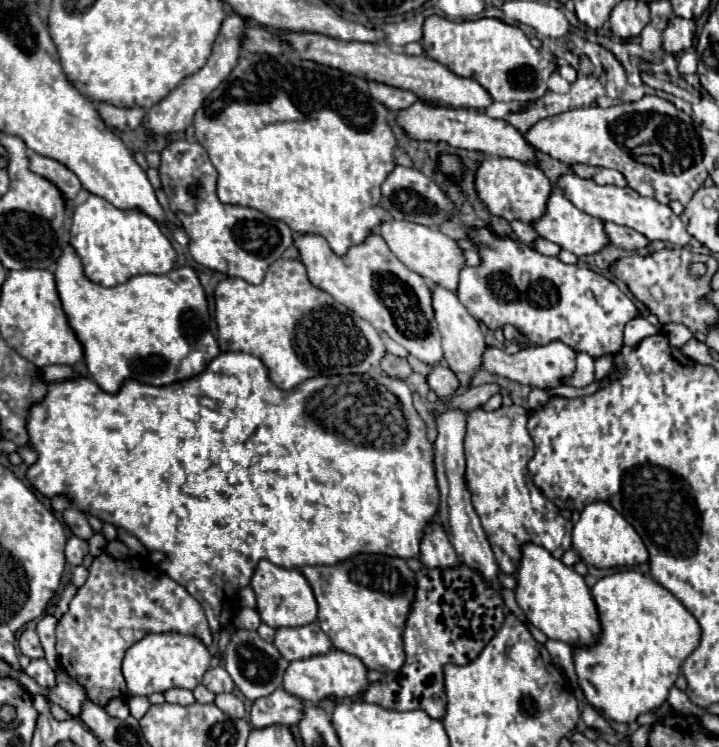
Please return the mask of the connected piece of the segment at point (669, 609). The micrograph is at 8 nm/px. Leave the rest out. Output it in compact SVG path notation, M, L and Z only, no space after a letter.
M634 570L614 572L600 578L592 588L592 598L598 608L600 636L592 646L572 646L578 684L586 700L604 716L614 722L634 722L640 714L652 712L666 702L668 692L680 674L682 662L700 642L700 626L674 594L670 594L650 576Z

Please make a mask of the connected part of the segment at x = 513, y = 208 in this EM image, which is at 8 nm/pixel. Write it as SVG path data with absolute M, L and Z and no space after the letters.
M484 156L476 172L476 190L480 198L486 202L492 214L502 216L508 222L520 220L534 224L536 220L540 220L540 216L544 216L546 212L546 202L552 188L554 186L540 168L532 164L520 164L520 160L512 160L512 158Z

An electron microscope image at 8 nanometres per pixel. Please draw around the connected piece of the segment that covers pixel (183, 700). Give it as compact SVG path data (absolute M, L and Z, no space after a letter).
M170 688L164 692L164 698L166 702L170 704L180 704L180 706L188 706L188 704L194 704L194 696L190 690L184 690L184 688Z

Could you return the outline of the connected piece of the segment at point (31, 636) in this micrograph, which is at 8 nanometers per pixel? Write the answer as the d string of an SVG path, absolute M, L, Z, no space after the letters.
M32 628L22 630L22 634L20 634L20 638L18 638L18 646L20 646L20 652L22 652L24 656L32 658L32 660L44 658L44 650L42 650L42 646L40 646L38 634L36 634L36 630L32 630Z

